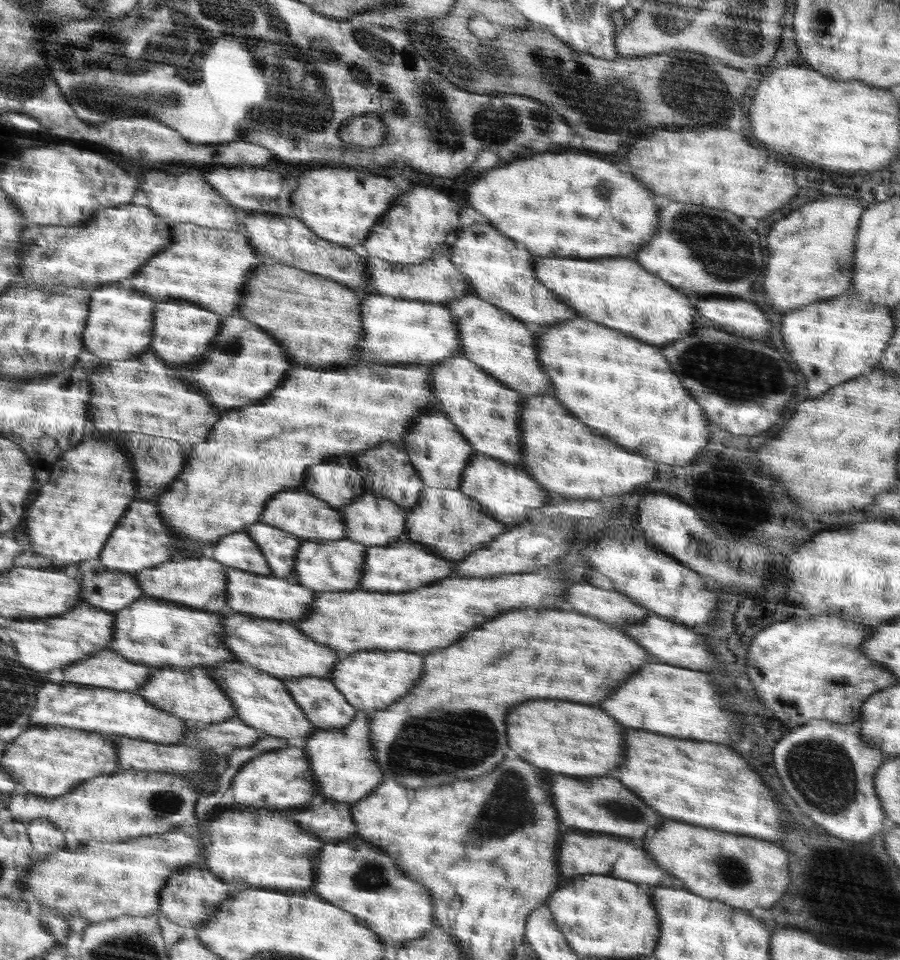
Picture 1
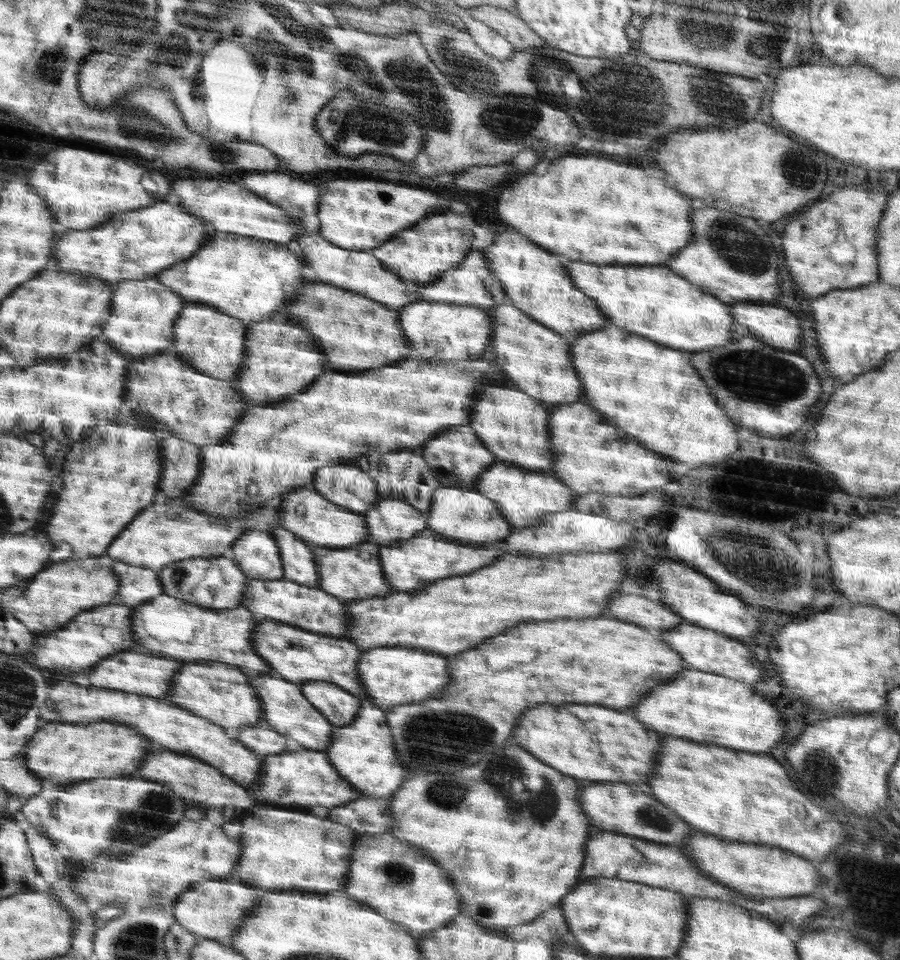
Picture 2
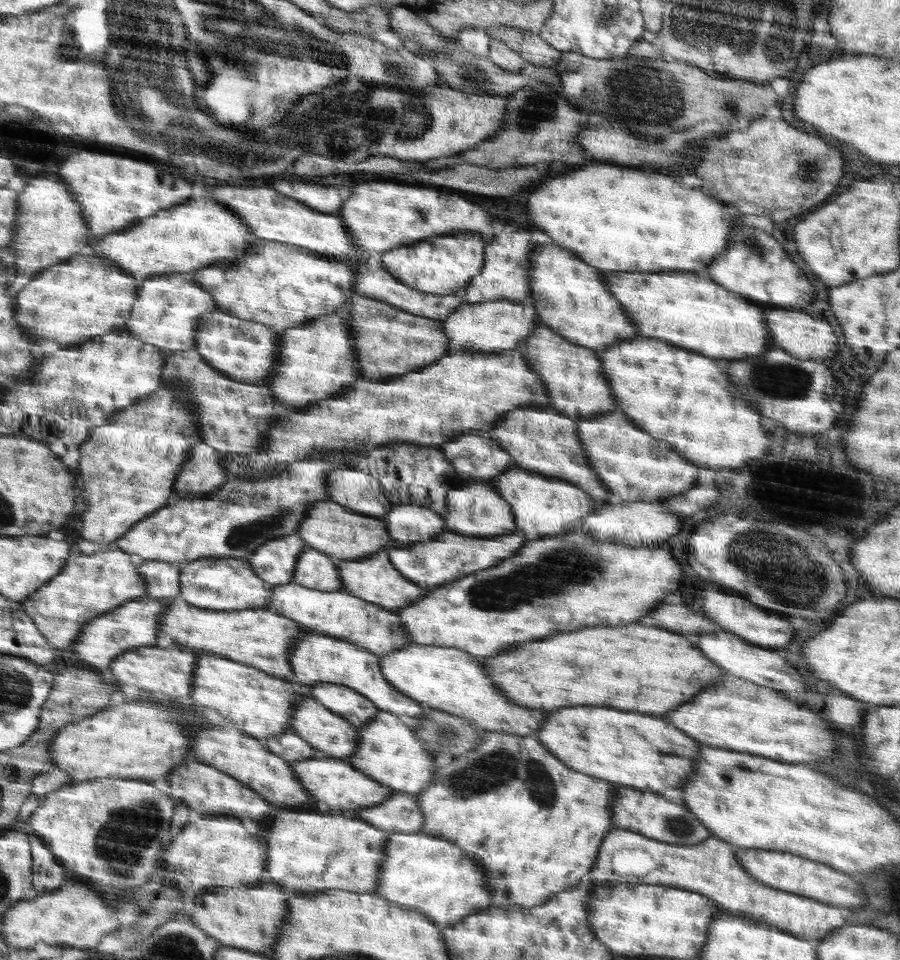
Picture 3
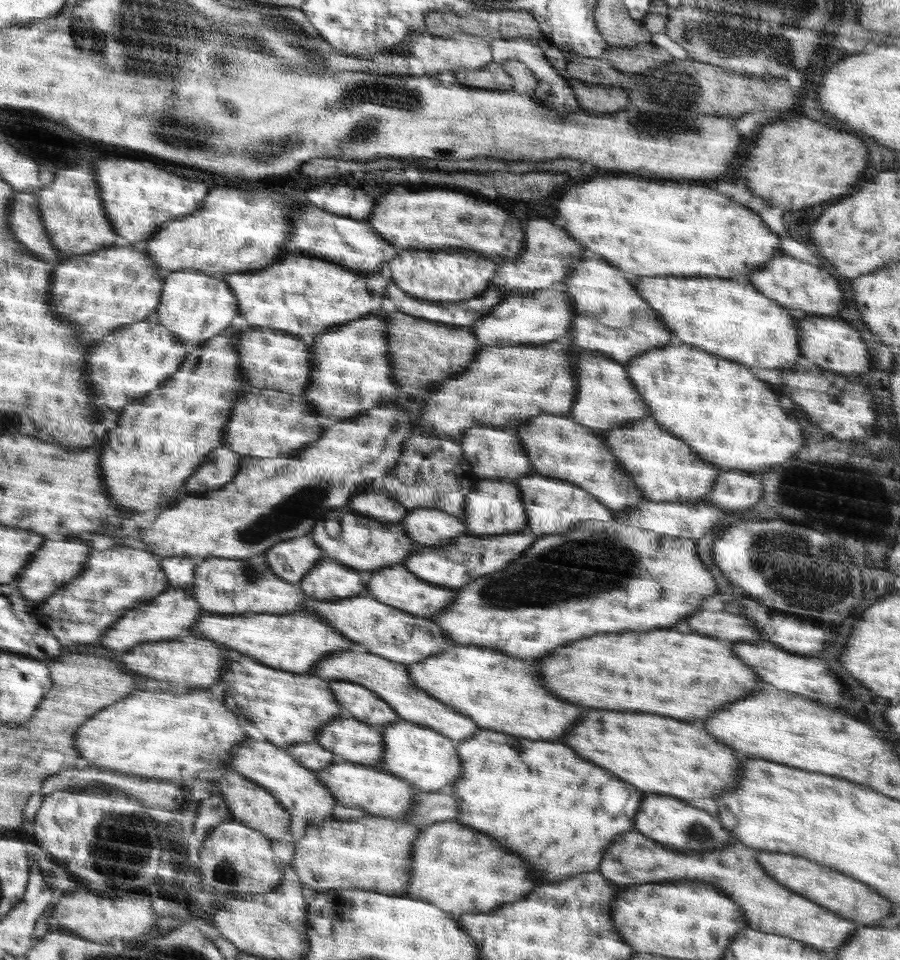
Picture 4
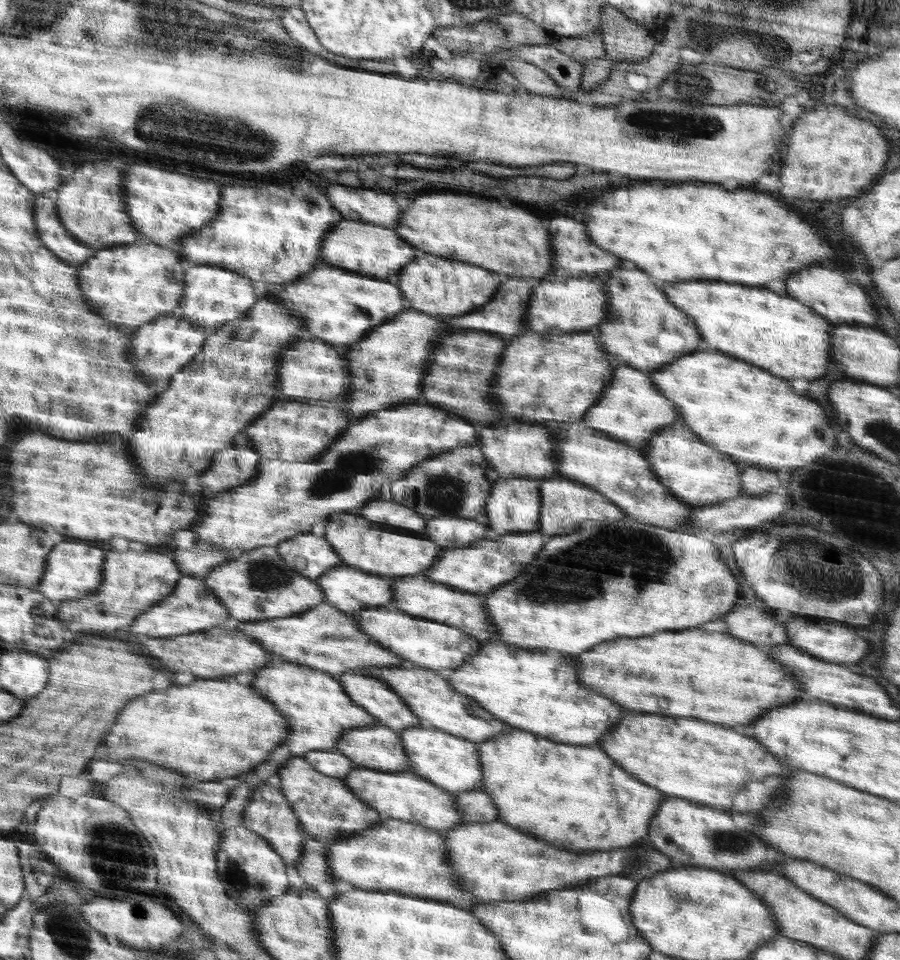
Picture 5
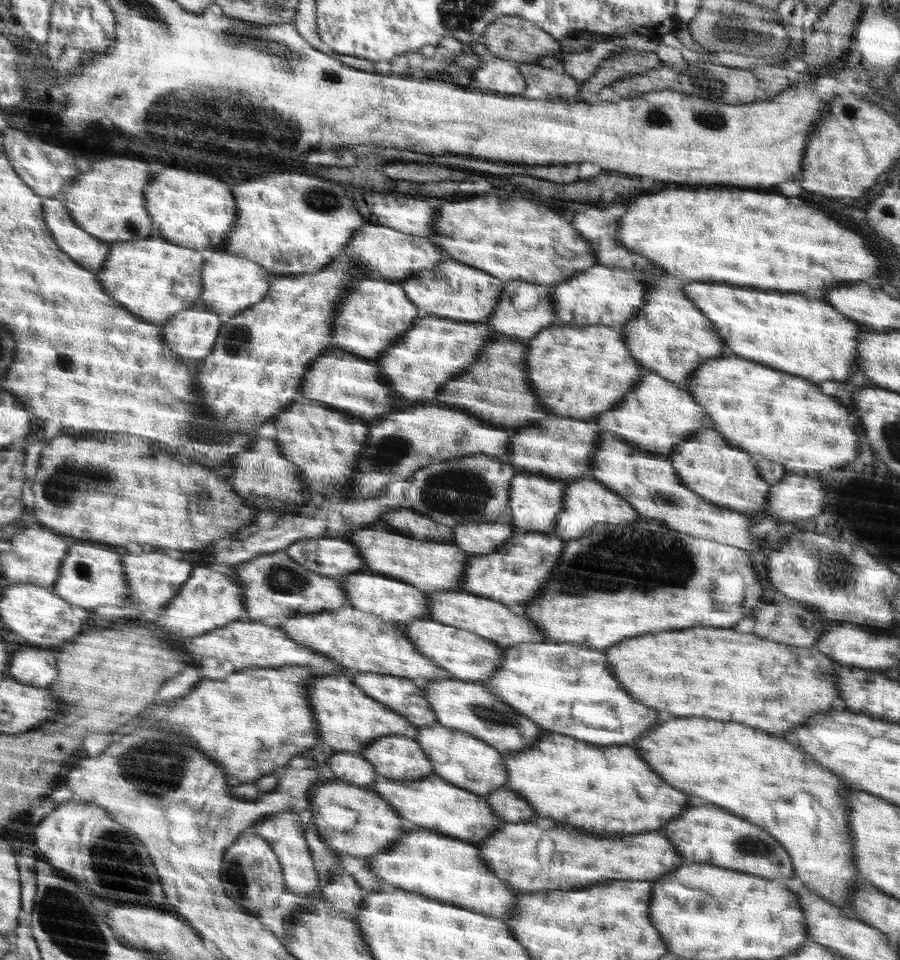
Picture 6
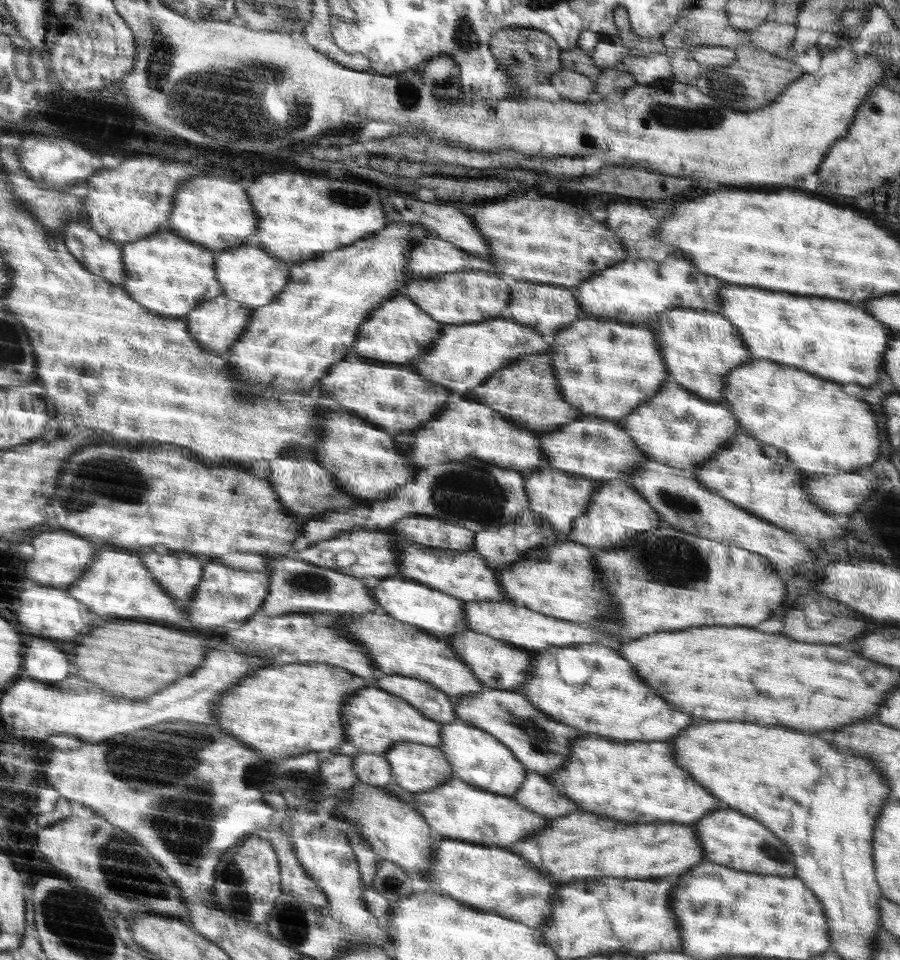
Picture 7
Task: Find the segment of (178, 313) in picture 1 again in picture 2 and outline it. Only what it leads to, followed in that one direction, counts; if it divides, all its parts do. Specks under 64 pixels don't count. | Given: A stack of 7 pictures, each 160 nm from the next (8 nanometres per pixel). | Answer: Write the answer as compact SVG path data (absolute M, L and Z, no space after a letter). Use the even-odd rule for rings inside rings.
M190 303L181 310L174 323L171 351L177 353L177 357L181 358L182 362L189 363L196 371L202 371L202 374L222 381L232 382L236 380L238 371L242 370L246 329L248 329L248 323L242 319L224 314L208 305Z

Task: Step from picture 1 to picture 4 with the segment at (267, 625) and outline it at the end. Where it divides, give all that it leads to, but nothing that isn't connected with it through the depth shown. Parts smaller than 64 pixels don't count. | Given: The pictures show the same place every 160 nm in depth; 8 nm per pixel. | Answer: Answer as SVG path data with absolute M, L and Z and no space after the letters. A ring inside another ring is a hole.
M365 649L326 655L313 666L309 674L316 675L325 681L346 680L365 686L368 690L374 691L382 699L385 699L397 711L400 719L440 731L456 743L474 736L480 729L469 716L450 708L446 703L440 702L437 698L420 690L413 683L413 678L409 677L407 665L392 662L390 659L371 654Z

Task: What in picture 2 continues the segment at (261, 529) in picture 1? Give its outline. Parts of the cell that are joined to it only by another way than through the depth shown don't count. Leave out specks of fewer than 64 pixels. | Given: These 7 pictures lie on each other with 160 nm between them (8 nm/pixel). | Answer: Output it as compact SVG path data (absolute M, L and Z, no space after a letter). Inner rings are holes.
M272 525L266 530L275 538L278 545L284 578L316 587L319 583L319 574L313 547L281 525Z

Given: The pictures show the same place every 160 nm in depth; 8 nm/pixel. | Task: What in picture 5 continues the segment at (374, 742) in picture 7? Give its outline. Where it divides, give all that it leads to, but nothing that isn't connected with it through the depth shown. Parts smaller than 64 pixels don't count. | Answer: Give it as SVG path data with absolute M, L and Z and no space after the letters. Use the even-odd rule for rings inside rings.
M278 661L250 672L246 679L251 680L253 689L269 698L289 722L289 735L283 745L290 750L291 755L302 756L310 751L336 749L337 742L341 740L345 730L373 727L377 724L377 720L369 711L358 706L346 694L336 676L321 670Z

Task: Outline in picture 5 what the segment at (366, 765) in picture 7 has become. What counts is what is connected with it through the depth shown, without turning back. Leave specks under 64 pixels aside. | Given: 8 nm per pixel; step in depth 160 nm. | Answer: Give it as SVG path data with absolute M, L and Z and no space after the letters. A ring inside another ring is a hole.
M337 749L310 751L304 753L302 757L314 770L339 779L347 777L348 773L358 767L351 758Z

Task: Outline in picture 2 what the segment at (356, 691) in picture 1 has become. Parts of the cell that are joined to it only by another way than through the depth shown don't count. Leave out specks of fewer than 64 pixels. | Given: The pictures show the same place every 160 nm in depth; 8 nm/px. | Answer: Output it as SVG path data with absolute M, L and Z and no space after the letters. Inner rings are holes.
M377 647L361 655L357 664L362 686L365 686L367 700L374 706L390 709L401 704L420 702L430 697L441 697L451 681L449 674L450 656L430 653L408 647Z

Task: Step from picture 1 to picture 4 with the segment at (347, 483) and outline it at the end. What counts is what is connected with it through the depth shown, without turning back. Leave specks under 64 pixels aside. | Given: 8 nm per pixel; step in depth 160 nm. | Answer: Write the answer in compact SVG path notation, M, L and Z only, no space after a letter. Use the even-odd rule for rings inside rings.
M368 486L368 490L356 493L350 497L350 507L364 519L377 521L401 522L410 511L400 503L395 502L388 495L380 494Z

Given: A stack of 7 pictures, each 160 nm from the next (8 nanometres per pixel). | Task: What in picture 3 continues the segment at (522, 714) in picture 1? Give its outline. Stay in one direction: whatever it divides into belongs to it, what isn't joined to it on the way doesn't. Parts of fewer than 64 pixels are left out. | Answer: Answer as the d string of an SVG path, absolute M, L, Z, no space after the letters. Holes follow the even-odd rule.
M574 706L548 714L548 722L534 735L572 770L654 793L671 786L678 788L689 781L686 778L694 768L700 744L662 718L600 706Z

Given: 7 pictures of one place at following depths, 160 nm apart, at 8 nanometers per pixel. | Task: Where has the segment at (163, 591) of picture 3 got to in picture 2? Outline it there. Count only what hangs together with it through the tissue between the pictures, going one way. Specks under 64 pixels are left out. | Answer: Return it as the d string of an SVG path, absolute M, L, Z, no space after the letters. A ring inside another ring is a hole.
M106 554L99 556L113 566L114 574L121 579L120 593L116 596L116 602L128 606L138 606L163 593L160 571L150 568L132 566L122 560L113 561Z

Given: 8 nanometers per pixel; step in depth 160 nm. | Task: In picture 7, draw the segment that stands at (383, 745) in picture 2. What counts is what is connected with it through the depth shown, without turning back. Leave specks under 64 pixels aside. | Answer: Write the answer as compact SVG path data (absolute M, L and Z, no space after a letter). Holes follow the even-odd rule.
M463 720L443 723L441 744L438 747L452 763L454 777L494 794L512 796L524 785L525 778L528 776L529 771L524 763L505 743L500 742L485 730L480 730L477 726Z

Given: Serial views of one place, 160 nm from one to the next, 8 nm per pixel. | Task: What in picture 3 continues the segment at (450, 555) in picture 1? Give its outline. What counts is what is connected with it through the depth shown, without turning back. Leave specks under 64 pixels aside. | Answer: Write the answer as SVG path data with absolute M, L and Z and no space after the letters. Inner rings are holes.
M478 481L470 484L457 485L448 492L449 511L442 516L445 519L445 531L470 536L500 536L508 535L517 528L513 508L506 503L491 481ZM482 482L482 484L478 484ZM486 482L486 484L484 484Z

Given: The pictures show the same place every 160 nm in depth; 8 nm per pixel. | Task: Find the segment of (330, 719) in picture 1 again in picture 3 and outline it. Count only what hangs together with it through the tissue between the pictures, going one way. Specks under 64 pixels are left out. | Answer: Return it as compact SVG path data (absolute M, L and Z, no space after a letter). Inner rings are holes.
M319 683L311 686L311 698L334 714L340 714L356 727L373 721L381 711L363 694L348 686Z

